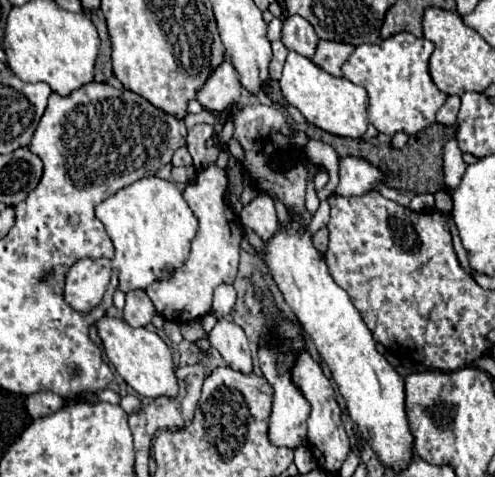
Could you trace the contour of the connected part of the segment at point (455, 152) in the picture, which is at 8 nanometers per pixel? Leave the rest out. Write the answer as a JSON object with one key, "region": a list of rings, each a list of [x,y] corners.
{"region":[[[451,138],[445,144],[443,160],[445,160],[445,164],[443,164],[445,166],[445,182],[447,182],[447,188],[451,192],[461,182],[461,176],[463,176],[463,172],[467,168],[467,164],[461,158],[461,150],[459,150],[459,144],[457,144],[455,138]]]}

